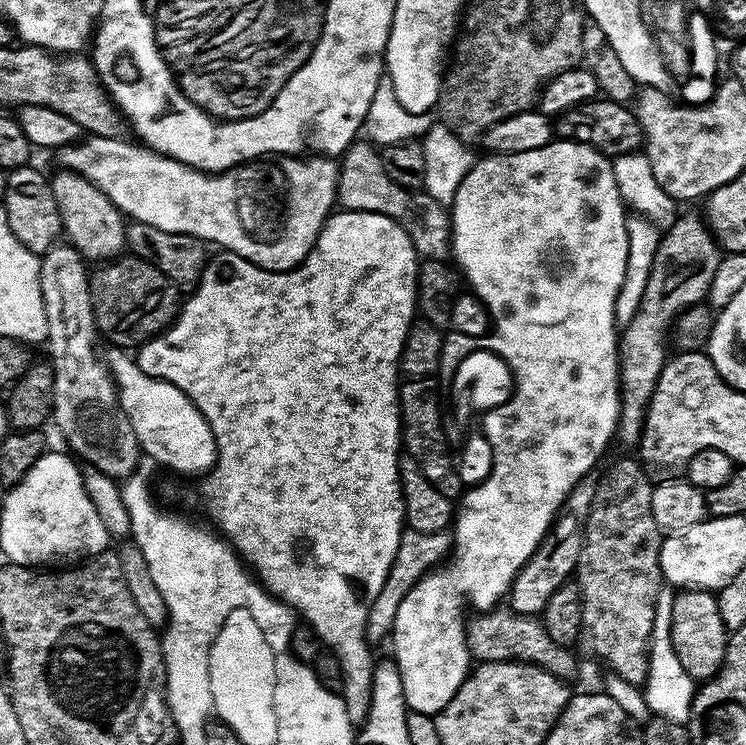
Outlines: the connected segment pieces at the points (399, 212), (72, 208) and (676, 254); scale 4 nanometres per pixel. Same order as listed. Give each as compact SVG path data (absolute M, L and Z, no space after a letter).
M354 142L339 161L336 182L336 198L341 209L350 212L377 212L400 224L406 230L417 257L424 260L447 261L452 246L452 222L450 212L424 190L412 190L398 186L382 167L379 151L371 143Z
M60 170L57 176L51 177L51 181L54 190L54 202L58 202L60 227L67 243L78 249L80 255L88 262L111 262L121 255L126 248L126 220L114 206L114 202L110 202L110 198L106 198L106 194L102 194L102 190L98 190L98 186L94 186L94 182L78 175L77 172Z
M677 215L669 228L663 229L660 245L654 254L654 266L650 266L650 279L646 281L646 294L642 294L642 306L638 306L638 314L629 324L623 325L622 335L618 340L620 353L620 426L618 440L626 447L635 449L640 442L644 429L644 413L656 389L658 378L666 363L664 347L670 344L670 333L673 331L677 316L687 308L699 305L710 290L710 282L714 282L714 274L722 259L722 249L716 243L707 223L696 216Z

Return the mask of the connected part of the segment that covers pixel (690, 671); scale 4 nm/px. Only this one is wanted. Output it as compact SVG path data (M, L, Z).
M686 588L671 597L670 638L682 670L694 682L703 682L716 675L722 666L730 635L724 627L722 614L718 614L718 602L711 591L703 588Z

